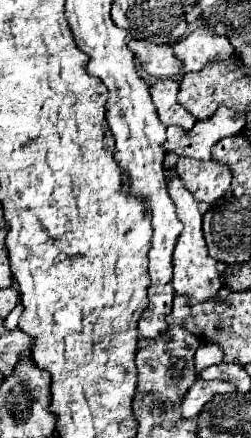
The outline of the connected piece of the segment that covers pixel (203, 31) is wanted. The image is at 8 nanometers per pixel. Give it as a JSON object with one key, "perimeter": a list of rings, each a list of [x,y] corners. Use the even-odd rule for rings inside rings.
{"perimeter":[[[209,25],[197,27],[183,37],[175,47],[175,57],[183,61],[183,71],[199,71],[209,61],[231,59],[235,55],[233,45],[225,35],[213,33]]]}

